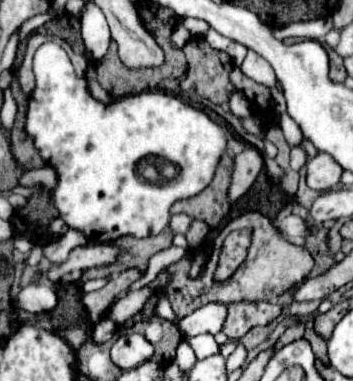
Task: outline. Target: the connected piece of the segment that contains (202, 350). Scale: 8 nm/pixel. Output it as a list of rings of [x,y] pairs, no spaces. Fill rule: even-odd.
[[[198,334],[198,336],[188,336],[186,342],[192,346],[198,358],[206,358],[216,352],[216,342],[212,334]]]

